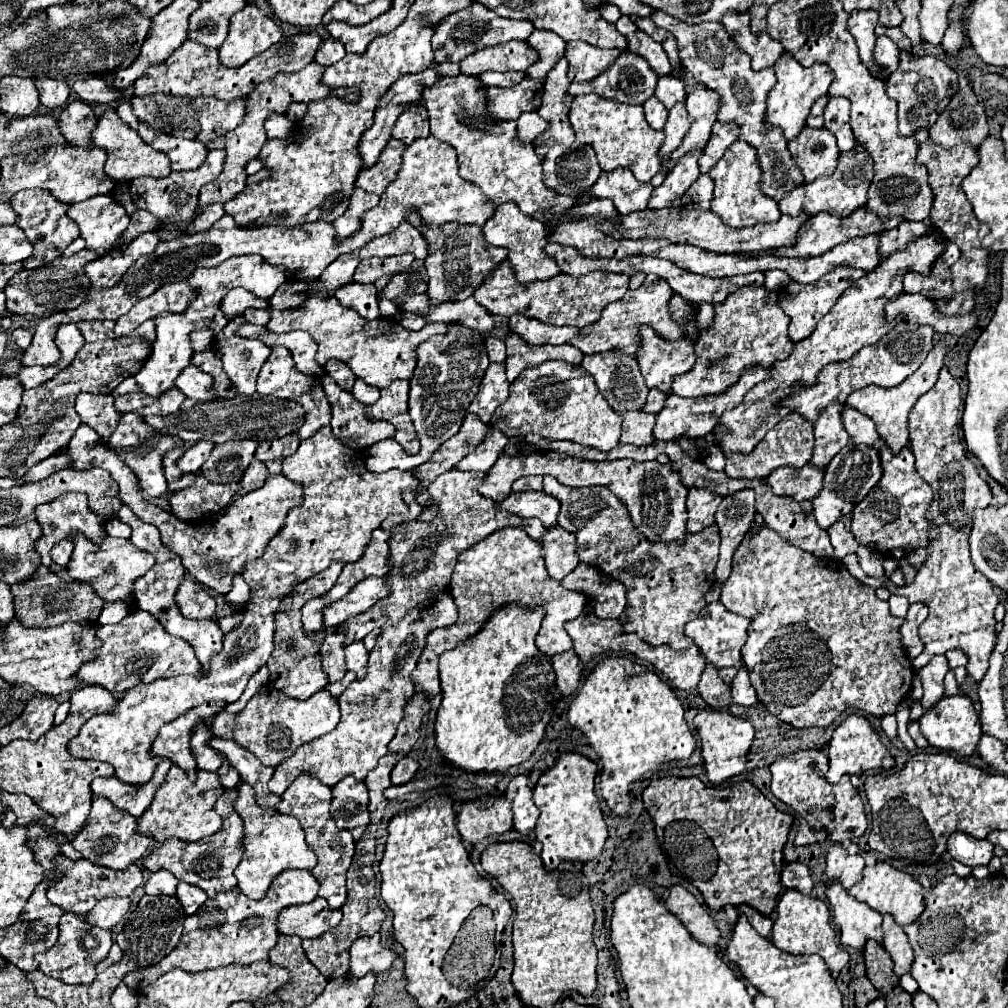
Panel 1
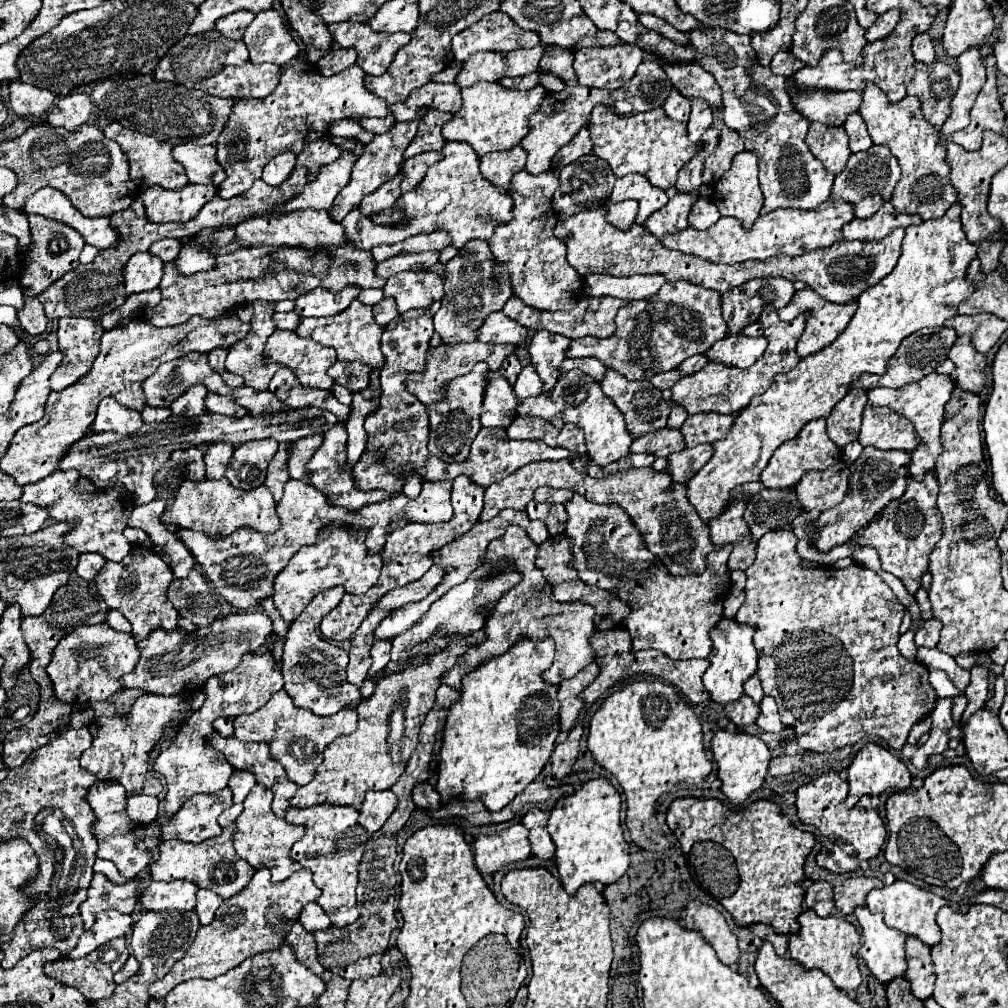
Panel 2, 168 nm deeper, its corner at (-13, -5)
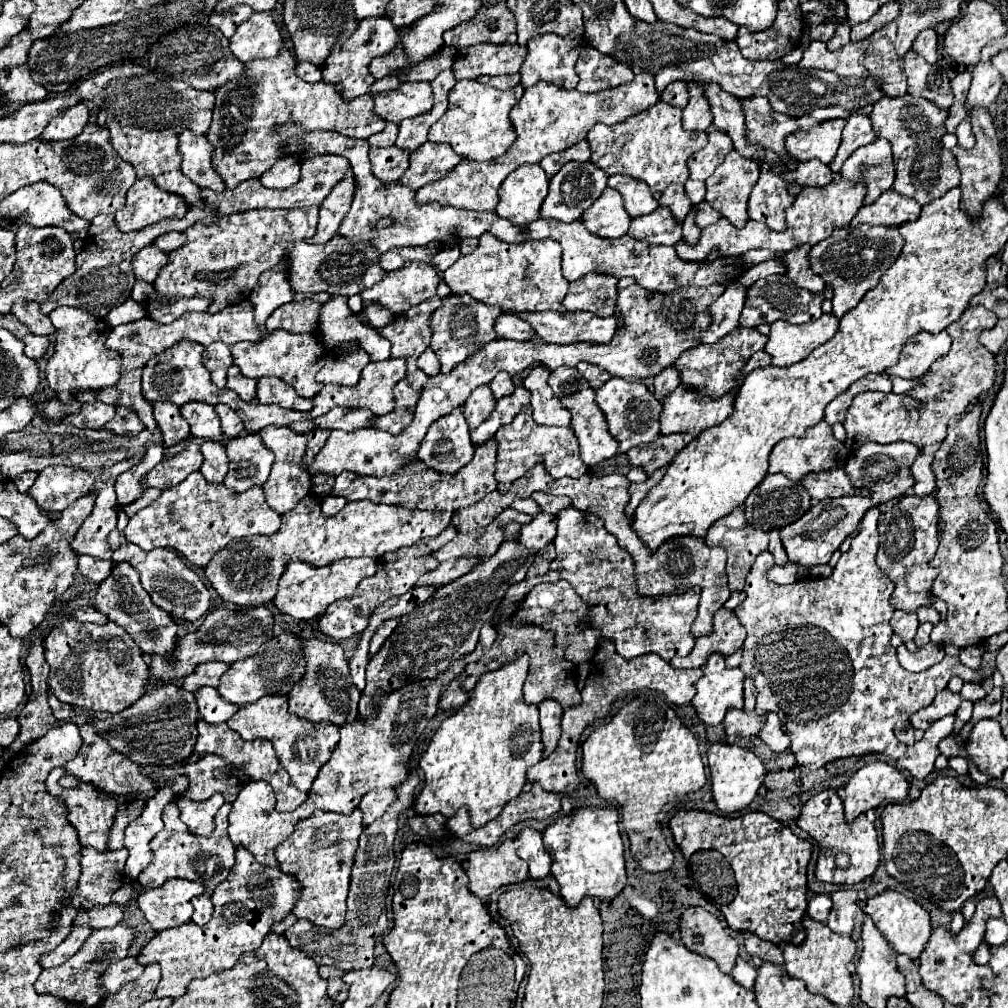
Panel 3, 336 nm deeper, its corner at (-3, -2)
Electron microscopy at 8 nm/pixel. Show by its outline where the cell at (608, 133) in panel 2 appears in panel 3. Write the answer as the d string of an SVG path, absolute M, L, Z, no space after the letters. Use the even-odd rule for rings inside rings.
M657 102L653 108L631 116L627 122L593 126L587 140L591 144L591 162L607 174L627 174L647 182L651 192L663 192L671 182L687 182L687 158L705 148L707 132L685 130L681 126L681 108Z

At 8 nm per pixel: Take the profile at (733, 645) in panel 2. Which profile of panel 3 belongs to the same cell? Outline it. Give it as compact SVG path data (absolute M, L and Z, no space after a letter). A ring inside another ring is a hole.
M711 654L707 664L701 668L703 676L695 684L697 694L691 704L705 724L717 726L723 722L727 710L743 708L745 674L739 668L727 670L721 654Z

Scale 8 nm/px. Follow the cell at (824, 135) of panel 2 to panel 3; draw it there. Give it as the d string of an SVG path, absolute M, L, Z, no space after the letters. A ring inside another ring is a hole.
M825 120L811 126L805 132L793 132L785 138L785 150L789 156L797 156L797 160L821 160L829 164L839 148L841 130L845 128L845 120Z

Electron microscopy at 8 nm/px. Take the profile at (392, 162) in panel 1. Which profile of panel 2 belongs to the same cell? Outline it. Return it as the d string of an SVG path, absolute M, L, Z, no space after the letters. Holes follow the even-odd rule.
M427 151L427 153L419 153L415 157L409 157L403 161L403 167L401 167L401 173L403 173L403 181L401 181L401 191L409 191L411 187L415 187L417 183L421 183L425 171L429 165L433 165L435 161L439 161L443 155L441 153L433 153L433 151Z

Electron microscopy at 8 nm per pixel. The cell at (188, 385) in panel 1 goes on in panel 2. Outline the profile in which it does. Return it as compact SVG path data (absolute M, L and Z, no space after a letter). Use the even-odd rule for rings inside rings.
M211 391L205 397L205 405L207 405L207 411L229 415L229 417L243 417L247 413L247 409L237 405L233 397L229 397L229 395L215 395Z

